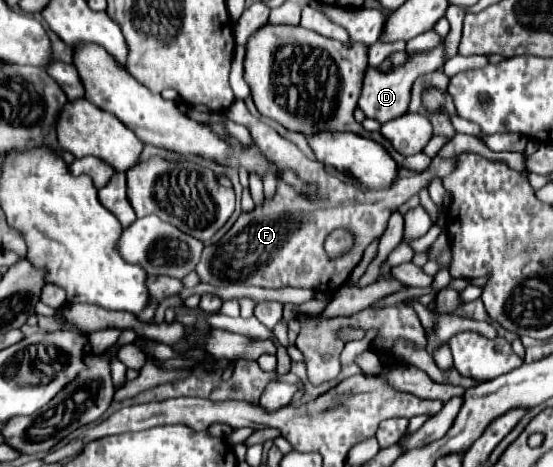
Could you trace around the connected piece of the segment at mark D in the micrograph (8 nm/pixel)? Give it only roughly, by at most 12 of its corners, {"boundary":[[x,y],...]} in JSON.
{"boundary":[[444,44],[392,72],[368,68],[358,106],[380,124],[408,110],[412,82],[444,64]]}

